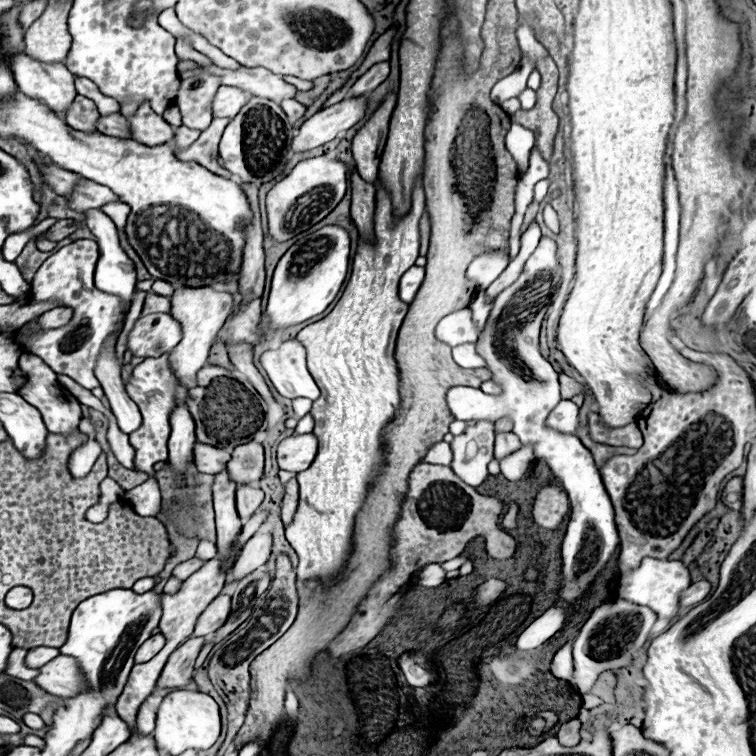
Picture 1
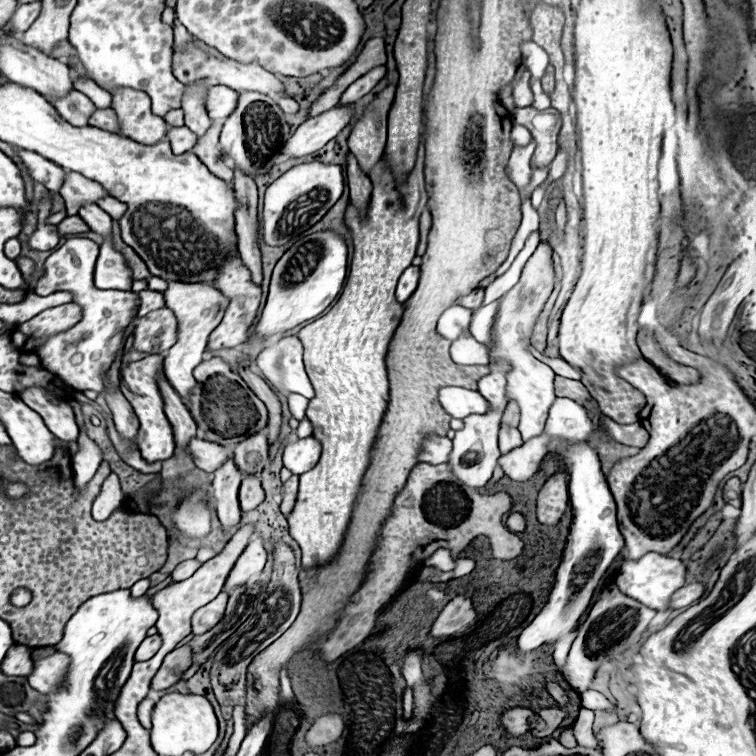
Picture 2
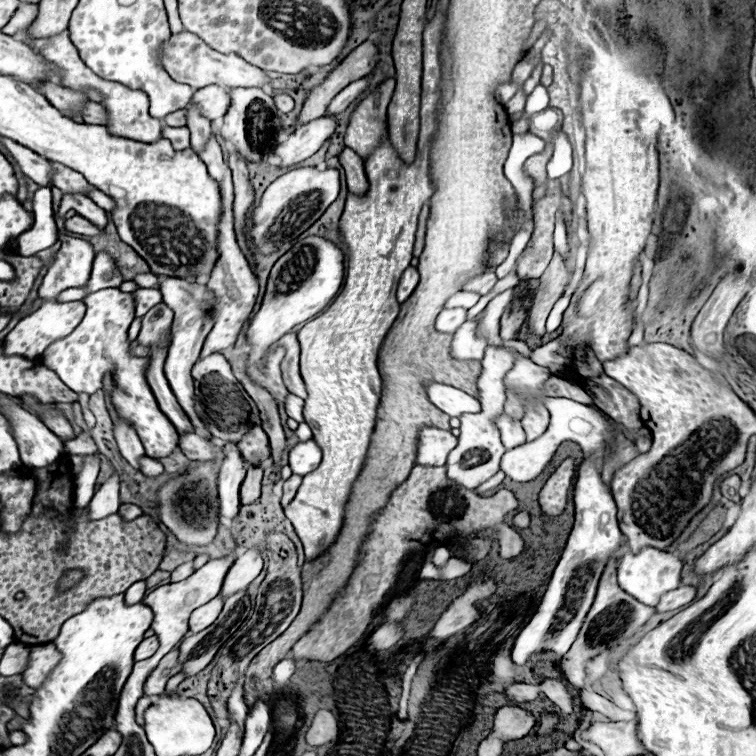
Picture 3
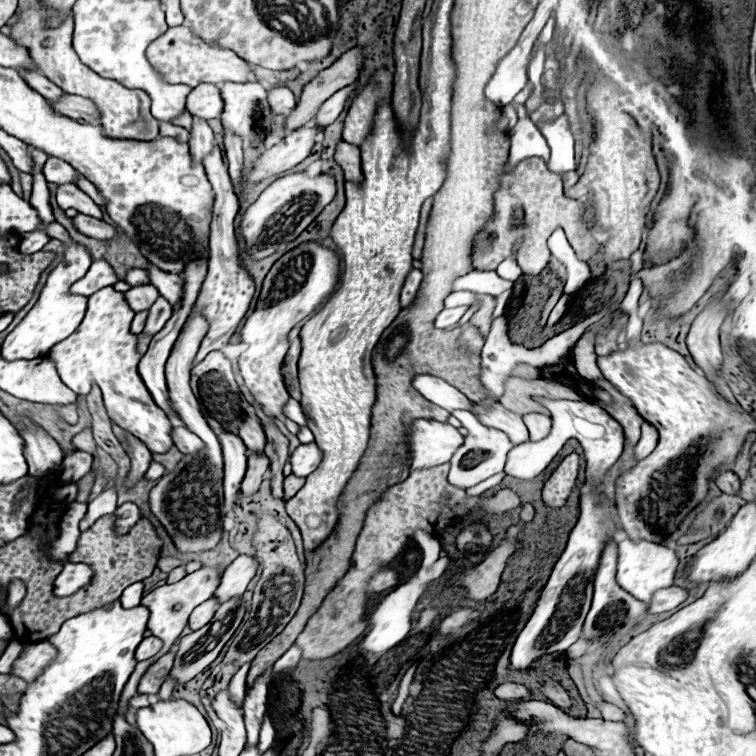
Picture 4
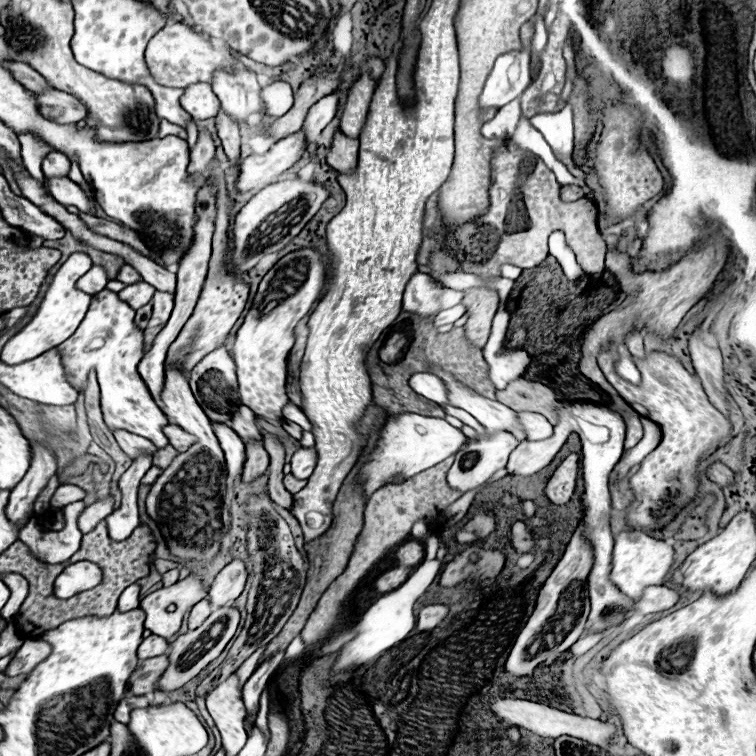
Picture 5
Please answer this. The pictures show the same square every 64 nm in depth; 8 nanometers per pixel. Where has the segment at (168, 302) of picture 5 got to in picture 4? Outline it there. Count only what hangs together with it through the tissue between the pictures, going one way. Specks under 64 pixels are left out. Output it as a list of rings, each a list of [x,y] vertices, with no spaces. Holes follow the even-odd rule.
[[[160,296],[160,300],[156,300],[156,304],[148,310],[148,318],[146,318],[146,326],[144,326],[142,334],[156,336],[166,326],[170,316],[172,316],[172,306],[168,304],[168,300],[164,300]]]

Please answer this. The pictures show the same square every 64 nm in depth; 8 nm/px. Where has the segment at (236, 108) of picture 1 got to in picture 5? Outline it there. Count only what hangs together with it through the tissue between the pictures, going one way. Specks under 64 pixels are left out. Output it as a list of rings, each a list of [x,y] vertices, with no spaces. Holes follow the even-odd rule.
[[[208,82],[192,84],[186,88],[184,96],[180,98],[182,108],[194,118],[194,120],[208,120],[214,118],[220,110],[220,100],[212,92],[212,86]]]

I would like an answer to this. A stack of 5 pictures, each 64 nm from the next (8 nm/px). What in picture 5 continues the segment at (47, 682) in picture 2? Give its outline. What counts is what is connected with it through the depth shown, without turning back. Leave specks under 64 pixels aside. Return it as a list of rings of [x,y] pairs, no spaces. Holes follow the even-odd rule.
[[[26,640],[20,650],[14,654],[10,666],[6,668],[6,676],[28,676],[42,660],[48,658],[52,648],[42,640]]]

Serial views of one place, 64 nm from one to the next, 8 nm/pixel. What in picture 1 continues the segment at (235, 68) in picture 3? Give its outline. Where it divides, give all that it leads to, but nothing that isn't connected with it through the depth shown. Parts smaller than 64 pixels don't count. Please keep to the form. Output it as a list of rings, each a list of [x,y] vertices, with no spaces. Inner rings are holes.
[[[196,66],[198,72],[216,72],[222,76],[224,86],[236,86],[244,88],[246,92],[252,92],[252,96],[266,98],[272,102],[282,102],[296,96],[296,88],[288,82],[284,82],[280,76],[268,72],[266,68],[240,68],[236,72],[222,70],[218,66]]]

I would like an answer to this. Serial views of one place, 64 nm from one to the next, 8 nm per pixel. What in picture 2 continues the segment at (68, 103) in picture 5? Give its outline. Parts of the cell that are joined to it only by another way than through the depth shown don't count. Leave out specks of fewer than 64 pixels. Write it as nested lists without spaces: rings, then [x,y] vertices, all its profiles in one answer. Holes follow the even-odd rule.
[[[98,110],[98,112],[92,116],[90,126],[102,128],[102,130],[112,132],[112,134],[120,134],[120,122],[118,122],[114,110]]]

